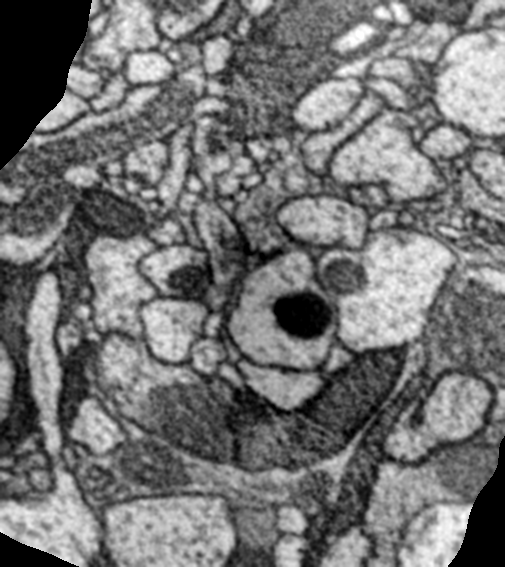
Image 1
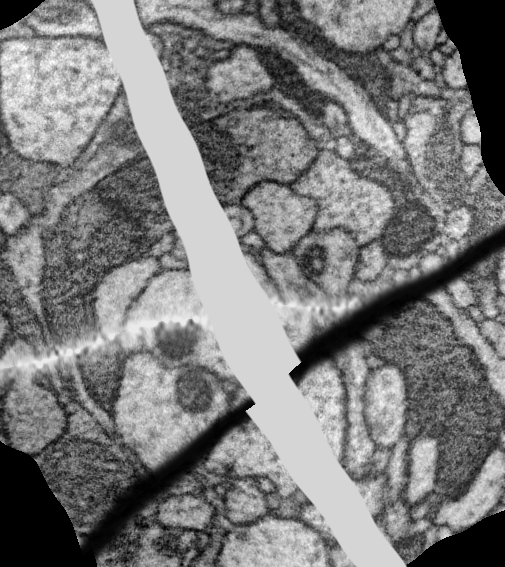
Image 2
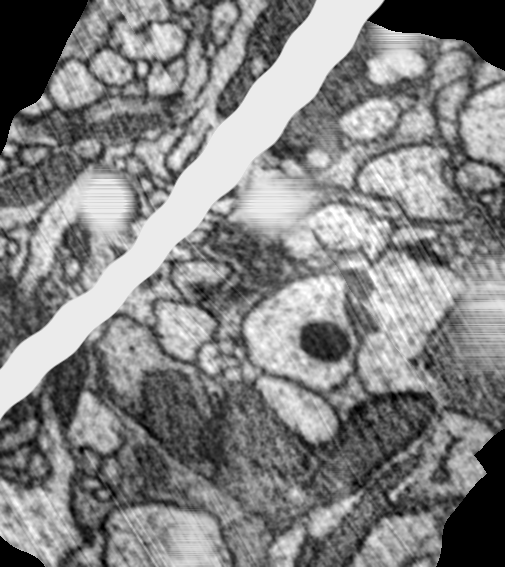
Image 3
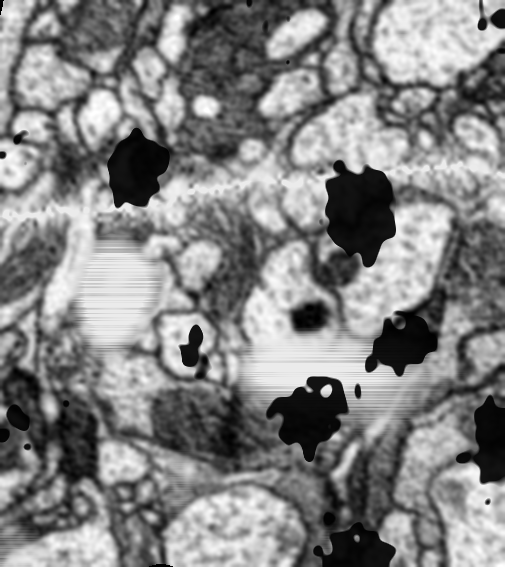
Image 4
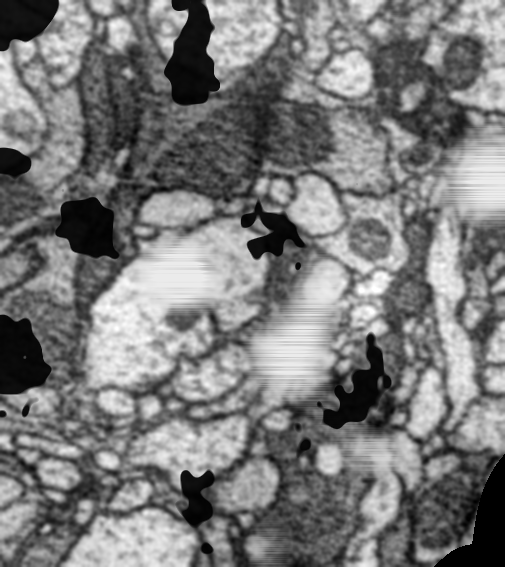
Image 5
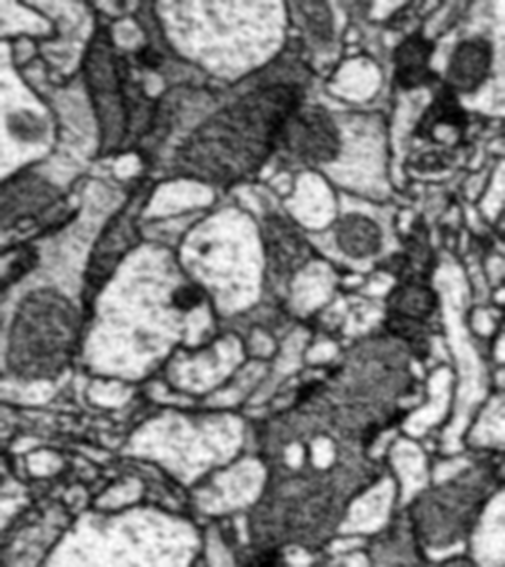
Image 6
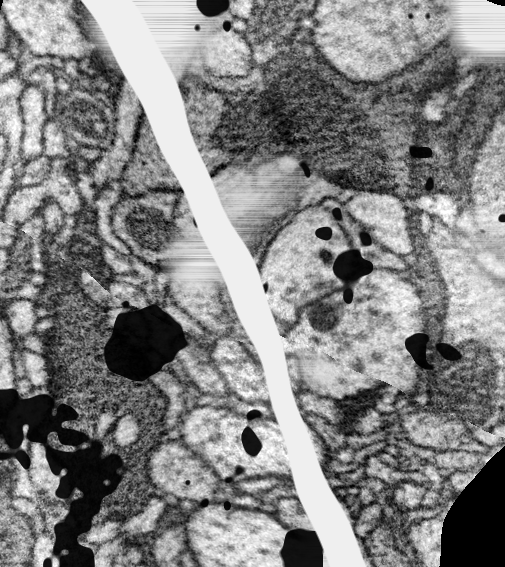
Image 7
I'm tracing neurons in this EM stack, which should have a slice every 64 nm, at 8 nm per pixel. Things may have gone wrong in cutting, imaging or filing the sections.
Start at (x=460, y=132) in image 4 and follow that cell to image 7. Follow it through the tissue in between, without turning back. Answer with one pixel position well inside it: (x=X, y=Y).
(x=409, y=496)

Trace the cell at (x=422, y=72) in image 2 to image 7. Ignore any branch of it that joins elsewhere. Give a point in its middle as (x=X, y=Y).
(x=44, y=78)

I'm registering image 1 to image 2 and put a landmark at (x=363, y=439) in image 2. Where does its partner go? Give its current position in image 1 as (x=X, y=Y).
(x=366, y=104)

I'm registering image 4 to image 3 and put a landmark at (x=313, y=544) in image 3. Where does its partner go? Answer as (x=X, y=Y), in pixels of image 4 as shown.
(x=366, y=468)

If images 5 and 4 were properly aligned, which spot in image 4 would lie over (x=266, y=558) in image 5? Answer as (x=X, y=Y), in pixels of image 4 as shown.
(x=296, y=19)

